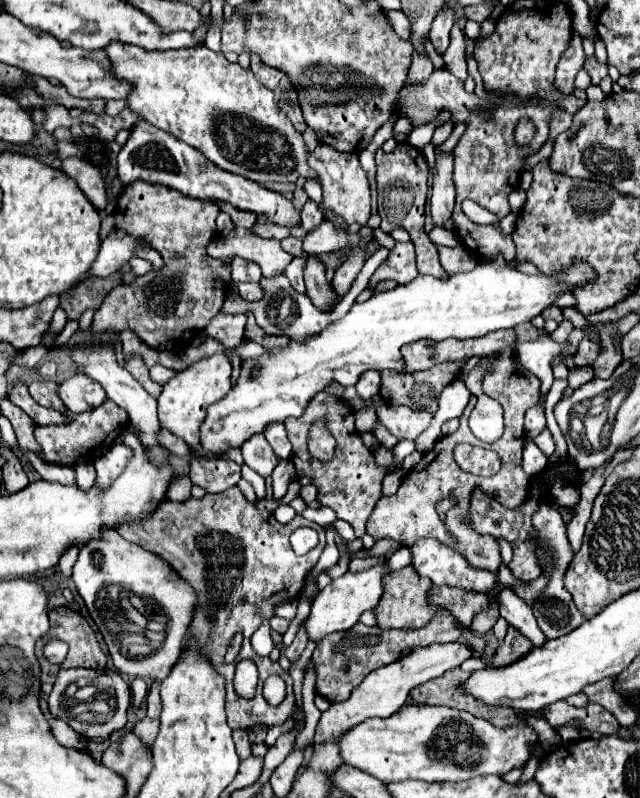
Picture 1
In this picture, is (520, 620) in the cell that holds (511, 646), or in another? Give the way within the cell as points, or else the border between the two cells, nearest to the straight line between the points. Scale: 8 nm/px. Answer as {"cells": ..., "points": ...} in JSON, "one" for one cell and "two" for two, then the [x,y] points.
{"cells":"two","points":[[509,626],[512,626],[514,629],[516,629],[516,631],[522,633],[524,637],[527,637],[532,642],[533,648]]}

